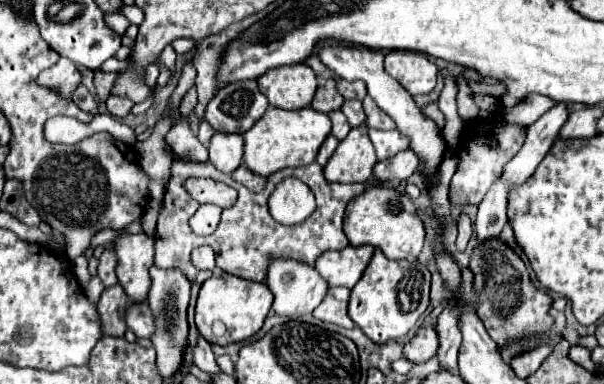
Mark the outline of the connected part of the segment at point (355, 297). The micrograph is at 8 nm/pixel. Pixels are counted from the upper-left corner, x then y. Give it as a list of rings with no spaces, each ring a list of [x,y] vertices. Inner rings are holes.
[[[375,250],[363,278],[351,290],[349,316],[373,342],[403,338],[427,310],[429,286],[431,272],[425,266],[409,260],[389,260],[381,250]]]

